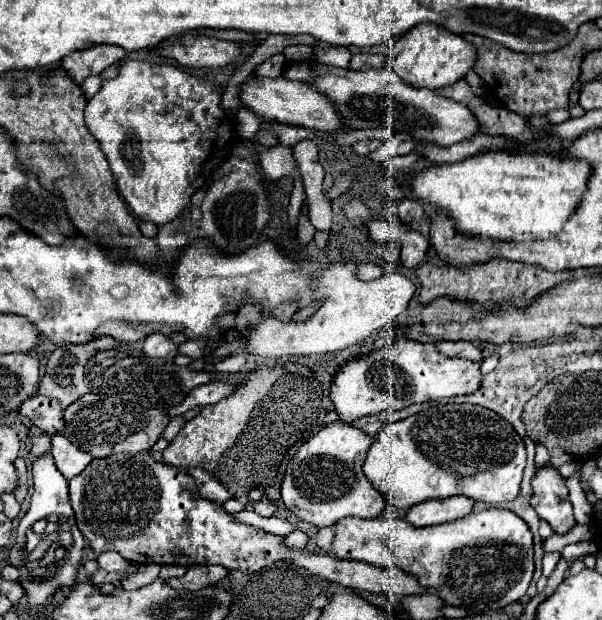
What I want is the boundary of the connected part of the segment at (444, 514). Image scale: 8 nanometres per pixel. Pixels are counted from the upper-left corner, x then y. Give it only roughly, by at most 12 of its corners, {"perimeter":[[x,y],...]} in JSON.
{"perimeter":[[463,495],[417,503],[407,511],[413,527],[457,521],[473,513]]}

